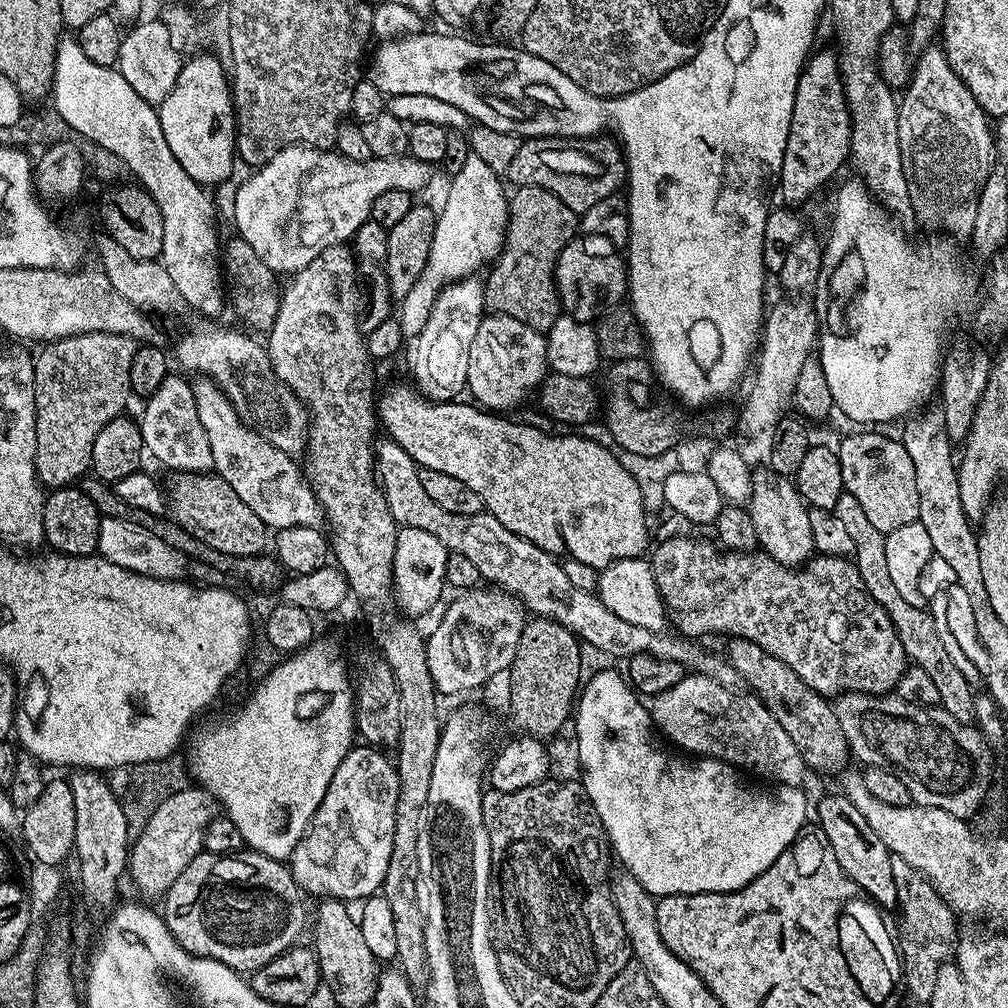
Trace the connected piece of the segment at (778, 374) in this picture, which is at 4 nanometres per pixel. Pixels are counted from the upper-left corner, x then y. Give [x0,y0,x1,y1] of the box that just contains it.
[738,304,818,436]

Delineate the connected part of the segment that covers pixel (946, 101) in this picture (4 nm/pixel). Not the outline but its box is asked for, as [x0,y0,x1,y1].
[898,46,998,238]

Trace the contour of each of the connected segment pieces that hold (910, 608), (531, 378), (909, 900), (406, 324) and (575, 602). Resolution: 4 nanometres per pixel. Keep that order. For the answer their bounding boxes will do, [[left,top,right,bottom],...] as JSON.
[[834,491,977,721],[467,315,549,414],[893,859,958,1002],[398,154,509,338],[374,438,734,684]]

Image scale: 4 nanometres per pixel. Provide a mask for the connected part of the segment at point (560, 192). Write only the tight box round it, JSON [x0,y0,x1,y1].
[506,136,626,214]

